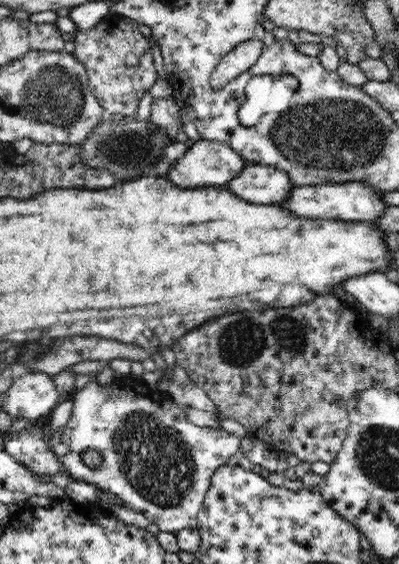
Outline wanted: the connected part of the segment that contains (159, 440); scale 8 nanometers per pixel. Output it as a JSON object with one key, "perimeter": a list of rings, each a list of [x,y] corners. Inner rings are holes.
{"perimeter":[[[130,374],[118,377],[105,387],[94,381],[75,392],[72,416],[62,430],[60,443],[70,449],[62,457],[68,476],[90,483],[100,491],[116,493],[128,509],[144,514],[149,522],[159,526],[160,531],[177,533],[183,528],[197,526],[197,517],[216,468],[230,464],[228,460],[239,451],[241,440],[222,428],[214,430],[195,426],[168,393],[147,386],[142,379]],[[88,451],[98,456],[96,465],[86,464]]]}

